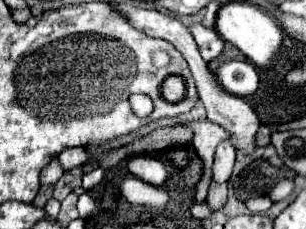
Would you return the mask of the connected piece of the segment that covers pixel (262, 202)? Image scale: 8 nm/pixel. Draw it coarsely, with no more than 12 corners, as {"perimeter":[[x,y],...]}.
{"perimeter":[[269,197],[247,201],[251,213],[265,213],[273,201]]}

